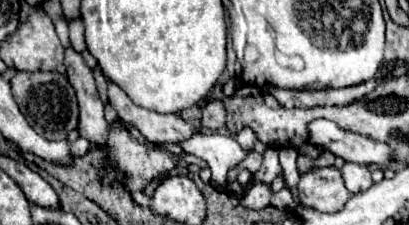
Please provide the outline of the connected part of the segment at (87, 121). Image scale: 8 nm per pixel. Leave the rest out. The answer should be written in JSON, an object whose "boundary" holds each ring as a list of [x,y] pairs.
{"boundary":[[[73,48],[65,50],[65,66],[71,86],[75,86],[77,102],[79,102],[79,136],[87,138],[95,146],[107,144],[107,134],[111,130],[111,122],[105,118],[103,102],[95,88],[93,72],[85,64],[79,52]]]}

